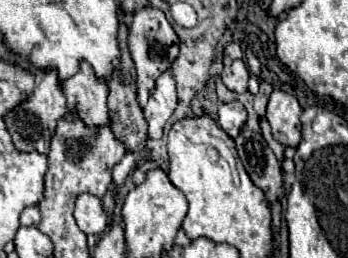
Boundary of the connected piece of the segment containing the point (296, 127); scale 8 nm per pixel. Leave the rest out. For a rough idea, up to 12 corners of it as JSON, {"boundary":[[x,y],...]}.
{"boundary":[[275,90],[267,120],[283,146],[301,142],[301,106]]}

